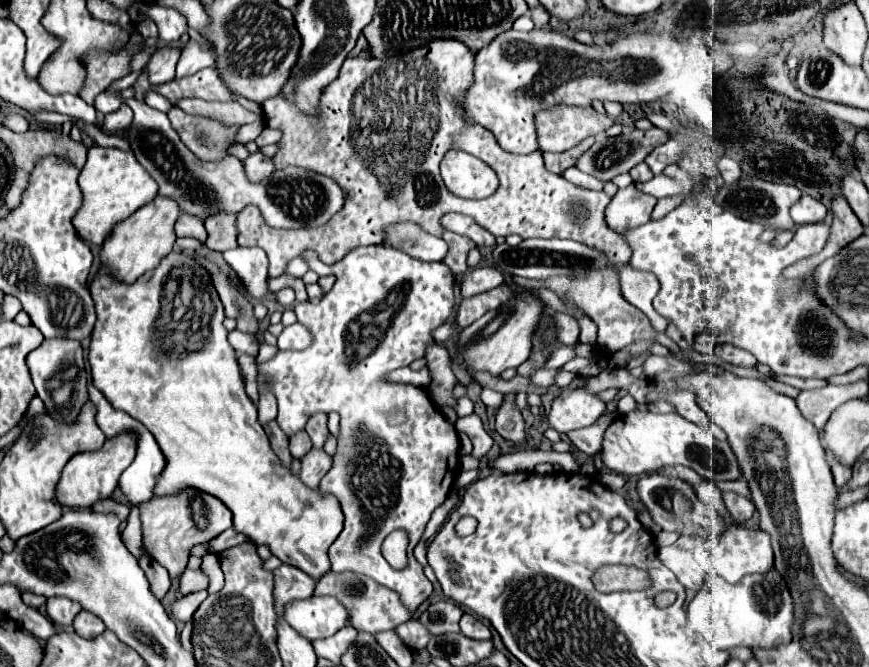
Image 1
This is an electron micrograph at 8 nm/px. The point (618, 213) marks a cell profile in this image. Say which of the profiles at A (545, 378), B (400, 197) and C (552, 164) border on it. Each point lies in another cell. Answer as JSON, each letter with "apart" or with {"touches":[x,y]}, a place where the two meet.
{"A":"apart","B":{"touches":[605,219]},"C":"apart"}

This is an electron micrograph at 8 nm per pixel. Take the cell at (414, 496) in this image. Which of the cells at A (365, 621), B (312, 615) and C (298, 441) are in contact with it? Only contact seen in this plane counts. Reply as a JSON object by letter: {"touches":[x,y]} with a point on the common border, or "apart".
{"A":{"touches":[377,582]},"B":"apart","C":{"touches":[296,432]}}

